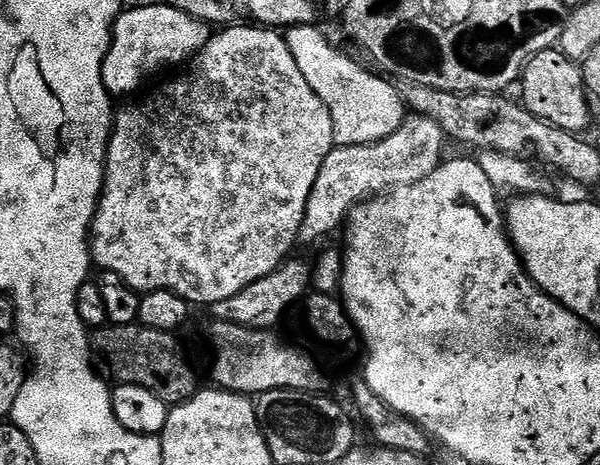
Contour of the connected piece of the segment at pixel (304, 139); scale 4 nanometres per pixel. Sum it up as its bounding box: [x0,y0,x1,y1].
[91,26,336,306]

